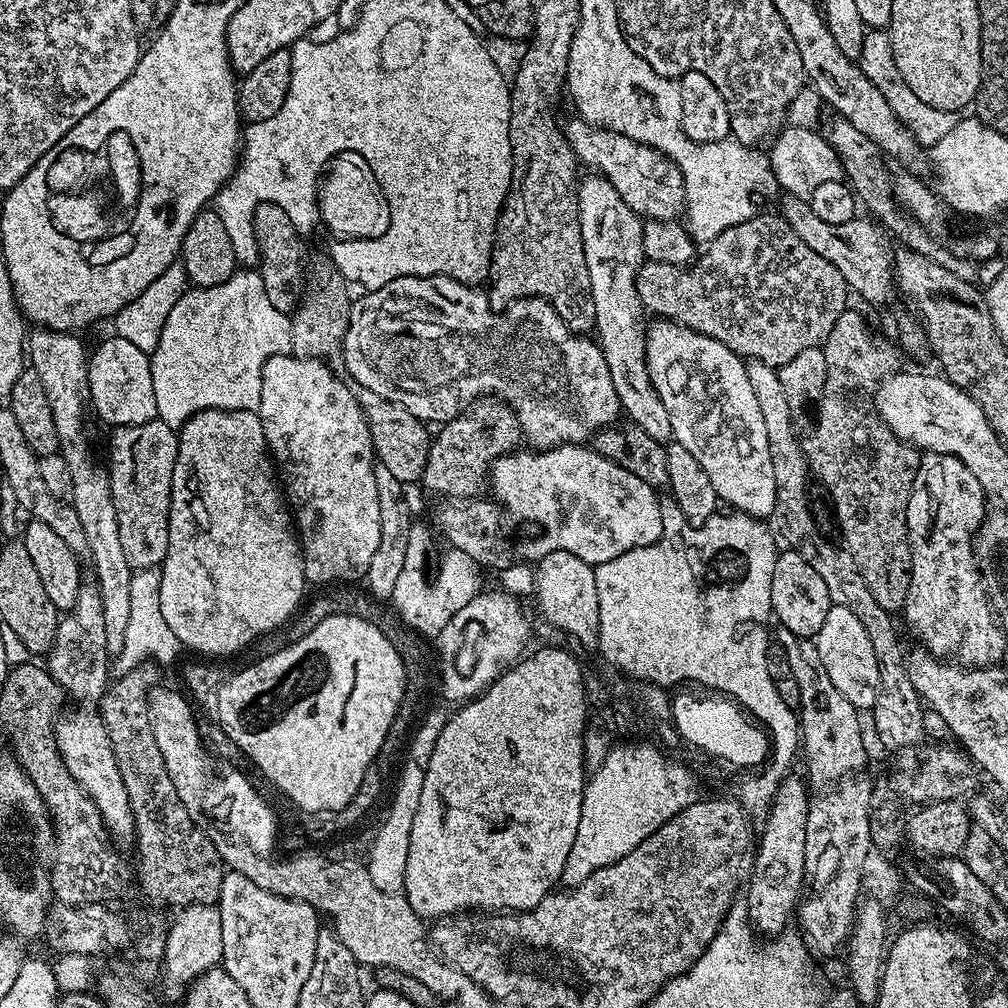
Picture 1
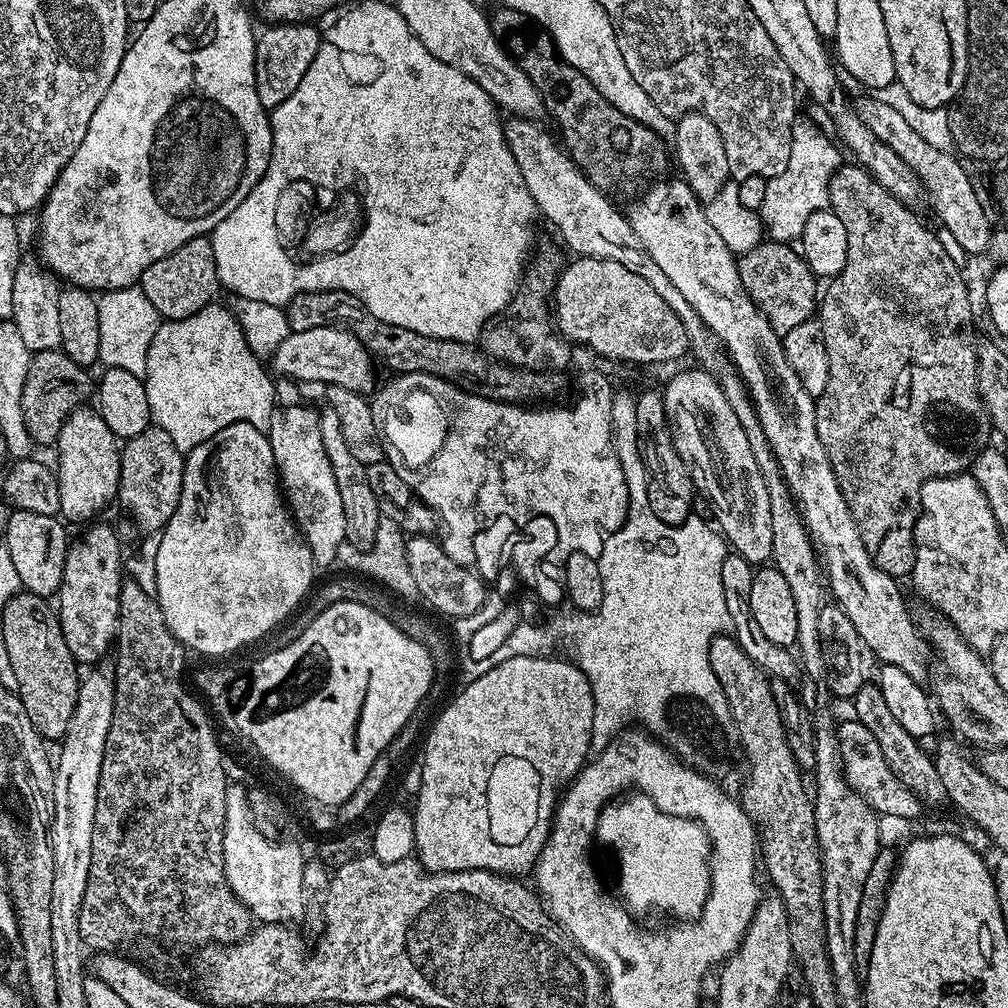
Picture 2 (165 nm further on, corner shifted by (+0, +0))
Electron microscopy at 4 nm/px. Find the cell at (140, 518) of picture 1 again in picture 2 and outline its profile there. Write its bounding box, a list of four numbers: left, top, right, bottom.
[118,426,185,534]

